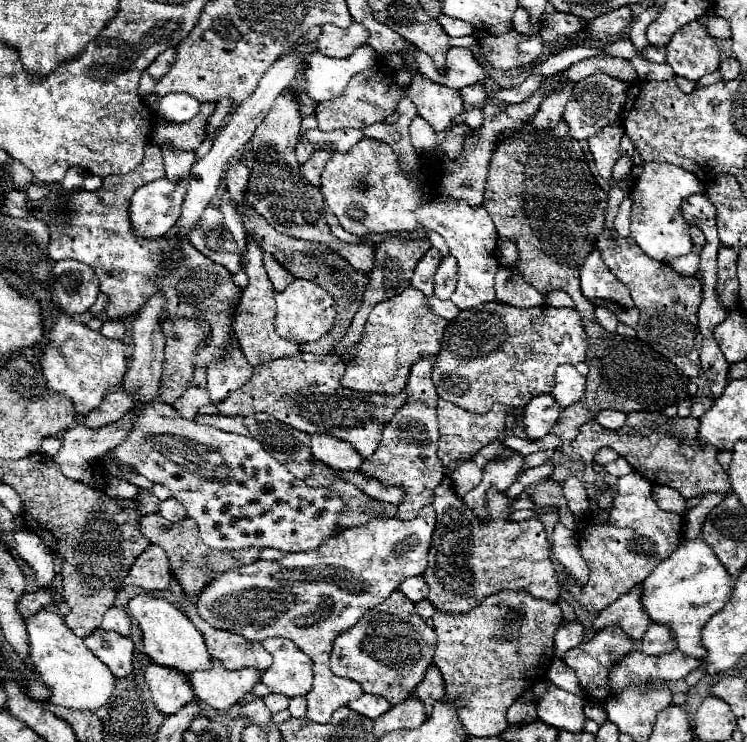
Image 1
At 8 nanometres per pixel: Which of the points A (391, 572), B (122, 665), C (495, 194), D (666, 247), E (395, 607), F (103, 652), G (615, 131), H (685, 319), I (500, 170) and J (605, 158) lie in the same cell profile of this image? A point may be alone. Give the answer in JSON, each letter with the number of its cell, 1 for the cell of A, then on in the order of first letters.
{"A":1,"B":2,"C":3,"D":4,"E":5,"F":2,"G":6,"H":7,"I":3,"J":6}

